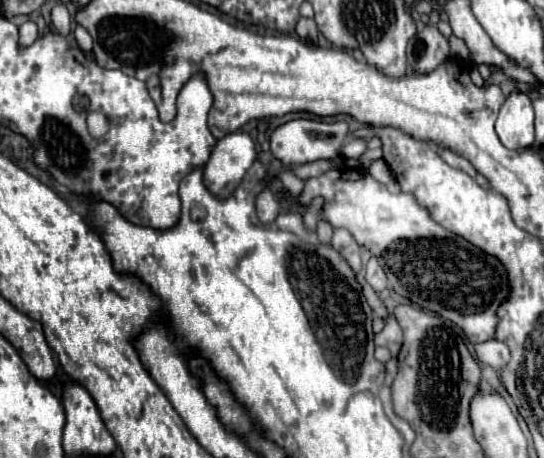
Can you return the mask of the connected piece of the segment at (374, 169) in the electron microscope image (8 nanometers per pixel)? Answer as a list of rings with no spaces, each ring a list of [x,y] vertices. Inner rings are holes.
[[[384,159],[372,161],[372,163],[366,167],[366,171],[368,171],[376,181],[380,181],[380,183],[384,183],[384,185],[388,185],[388,183],[394,181],[394,175],[390,173],[390,167],[386,165]]]

